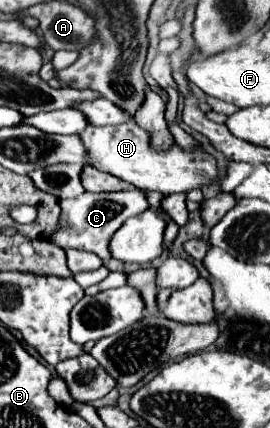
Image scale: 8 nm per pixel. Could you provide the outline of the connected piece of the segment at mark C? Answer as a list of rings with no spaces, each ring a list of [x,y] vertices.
[[[129,189],[129,191],[117,191],[117,193],[83,193],[75,199],[61,201],[61,227],[51,237],[53,243],[61,245],[63,249],[75,247],[85,251],[97,251],[101,259],[111,259],[109,241],[113,233],[133,215],[143,213],[149,207],[147,195],[143,189]]]

